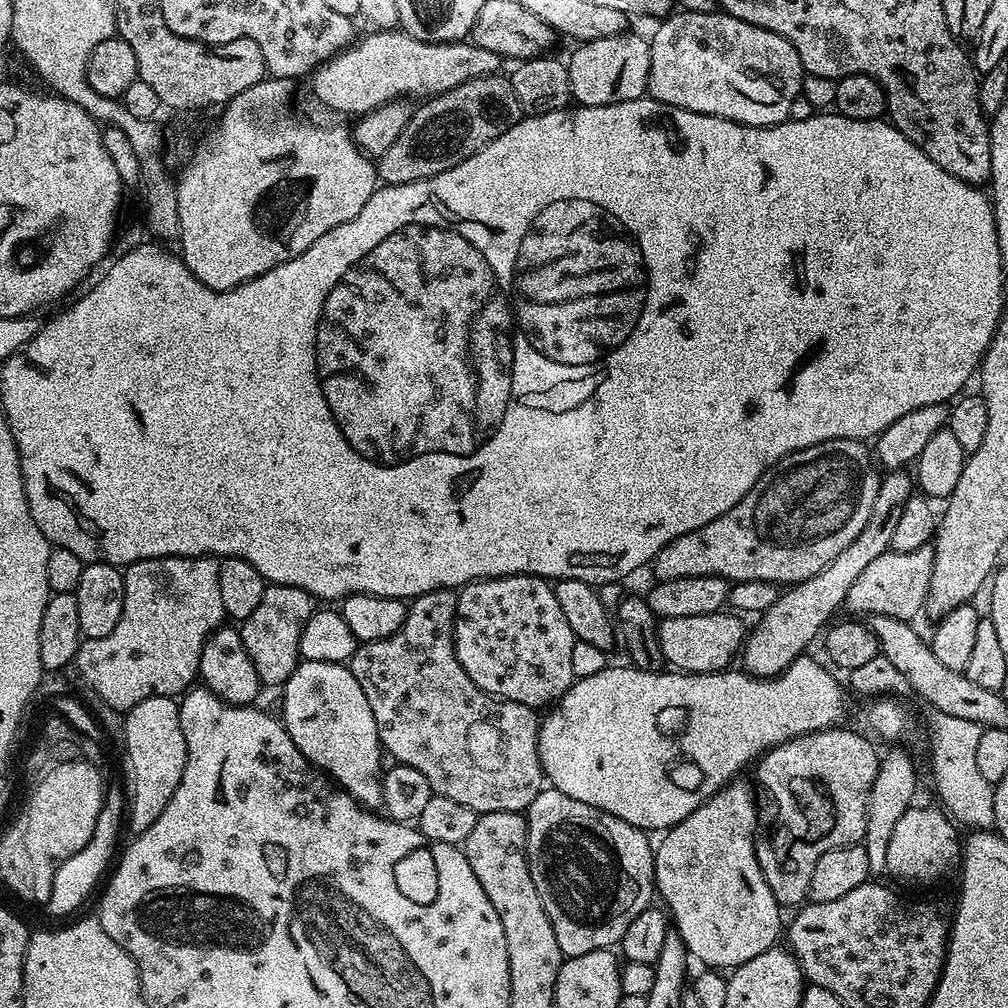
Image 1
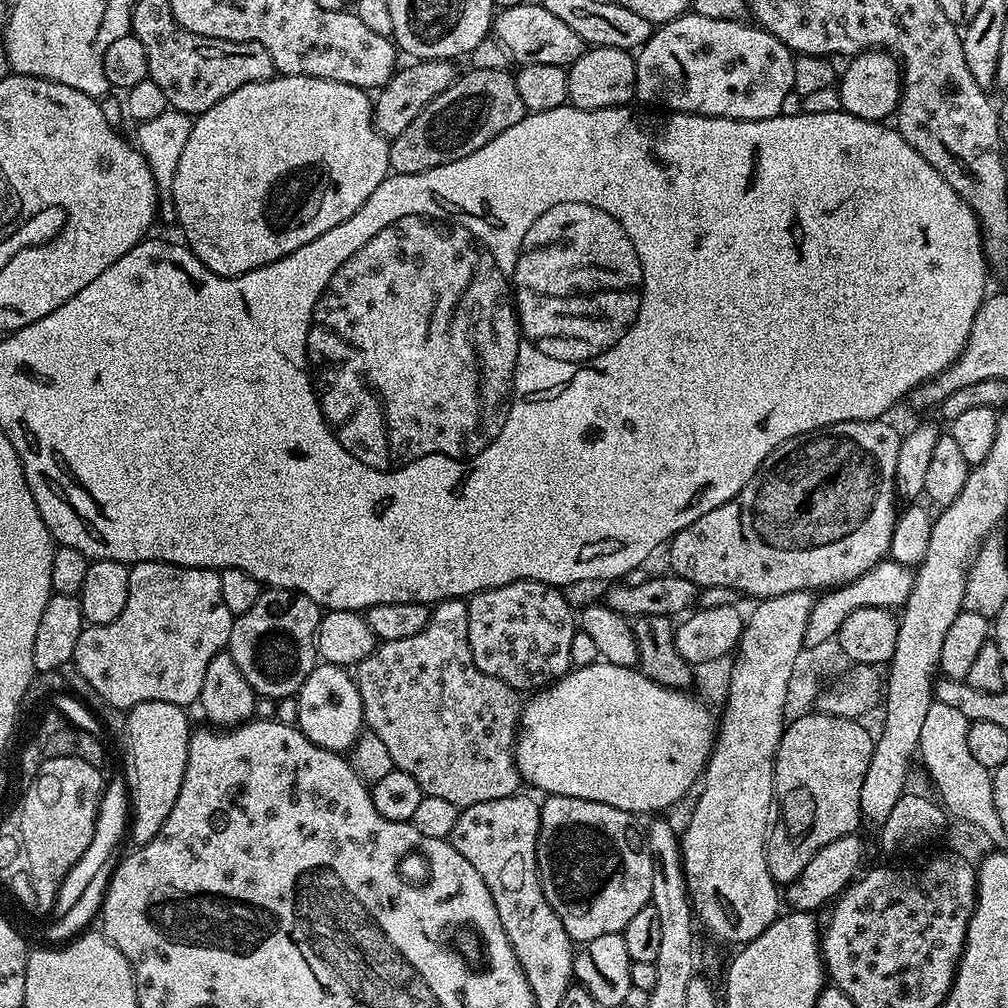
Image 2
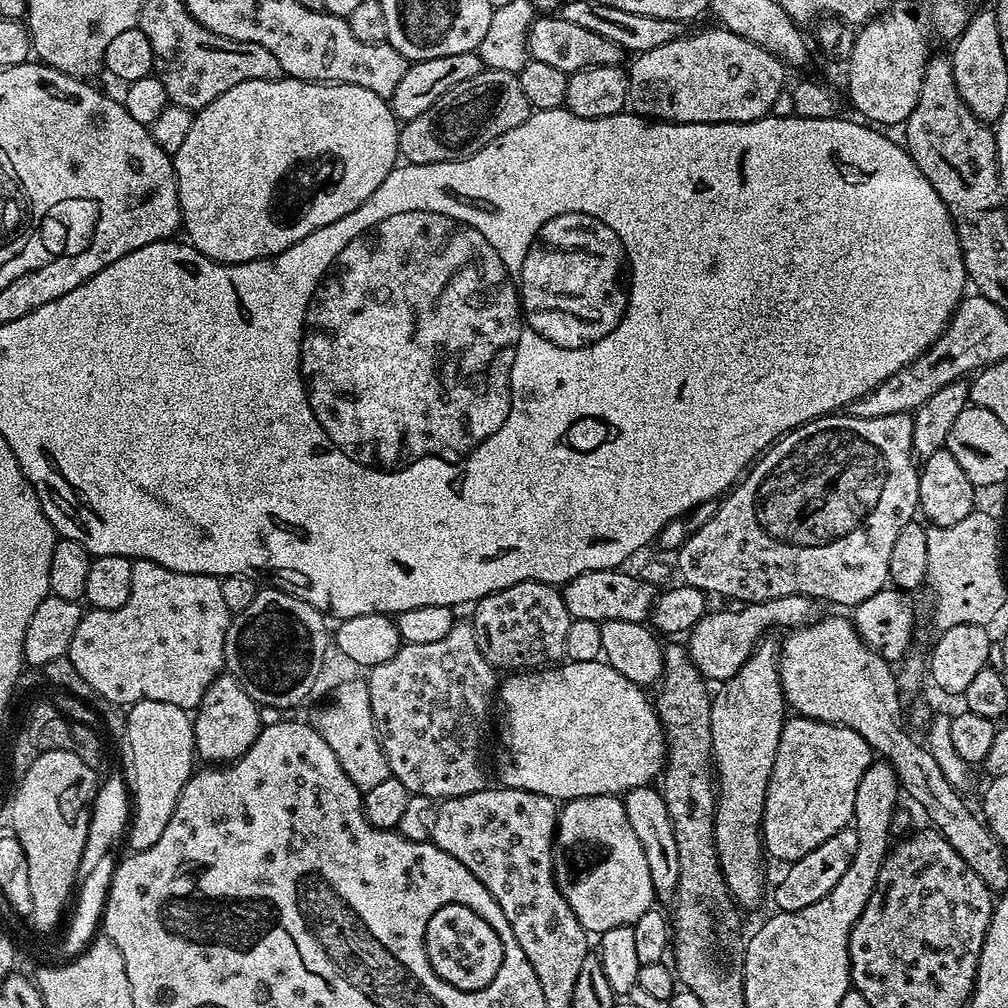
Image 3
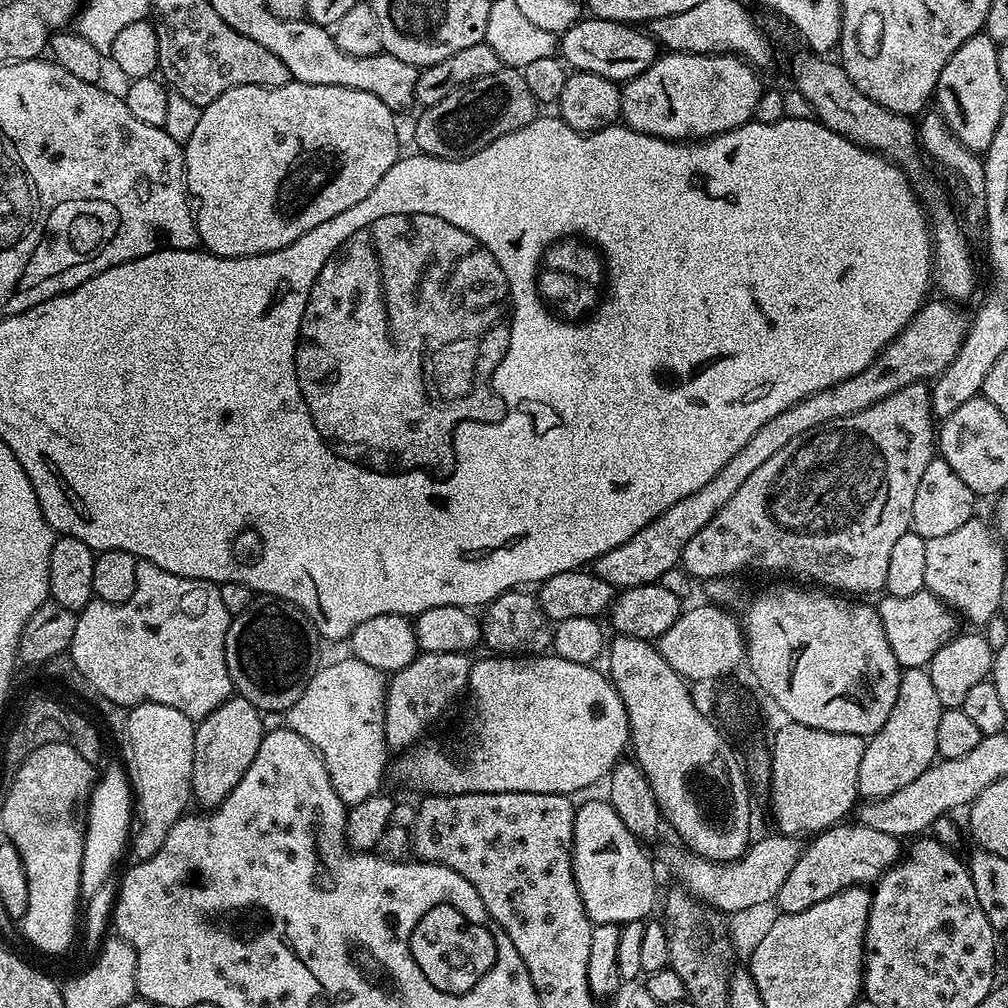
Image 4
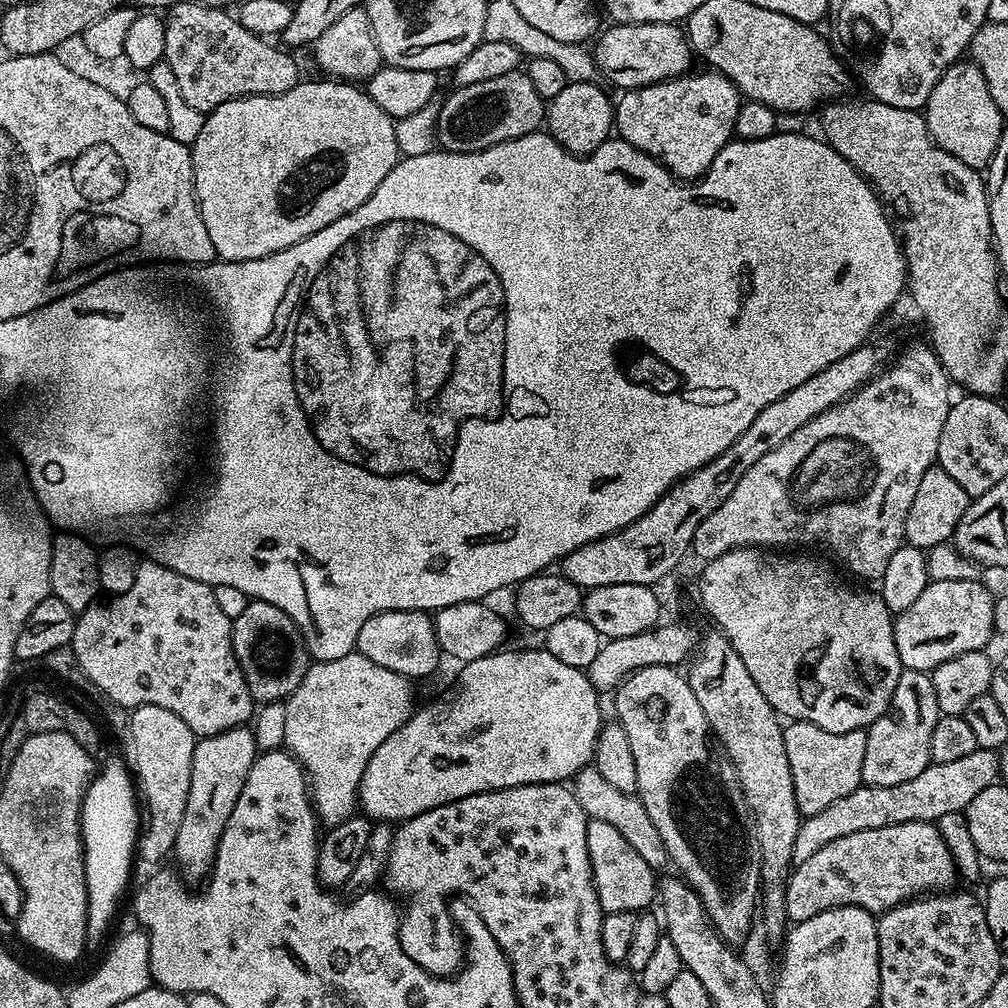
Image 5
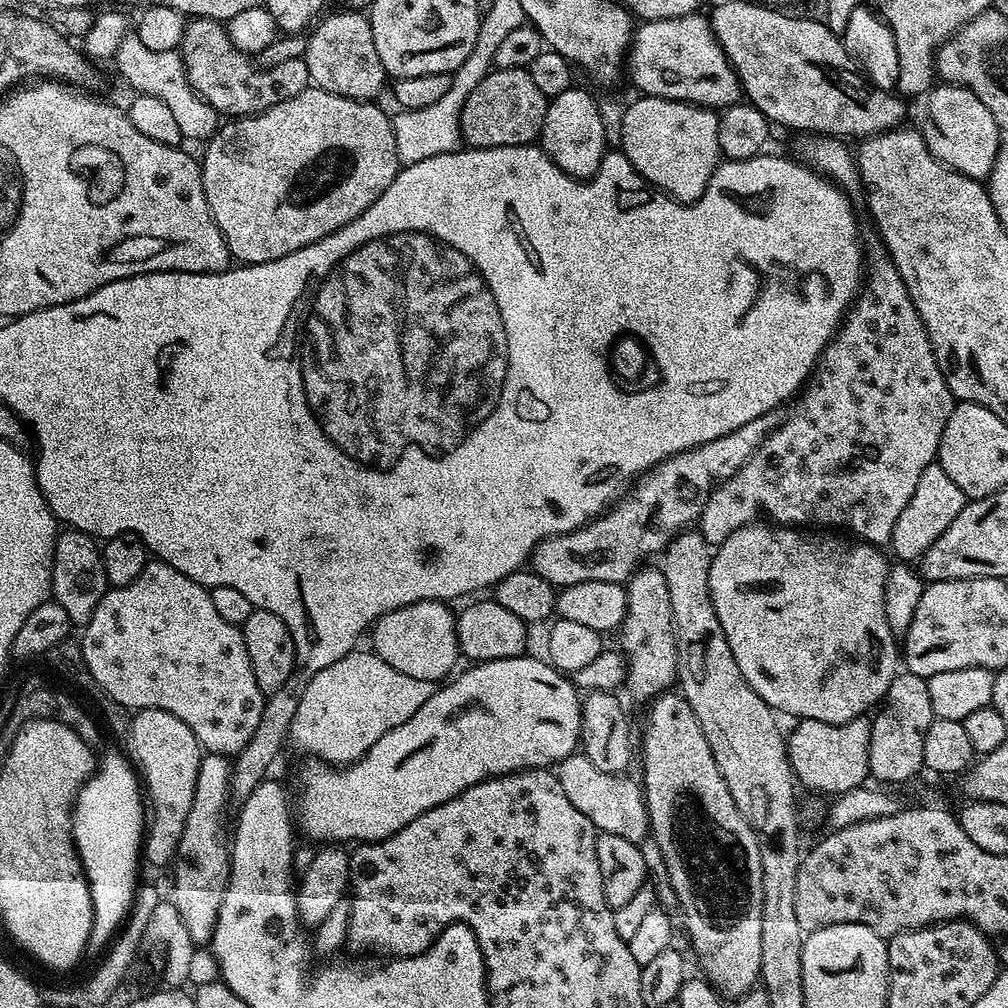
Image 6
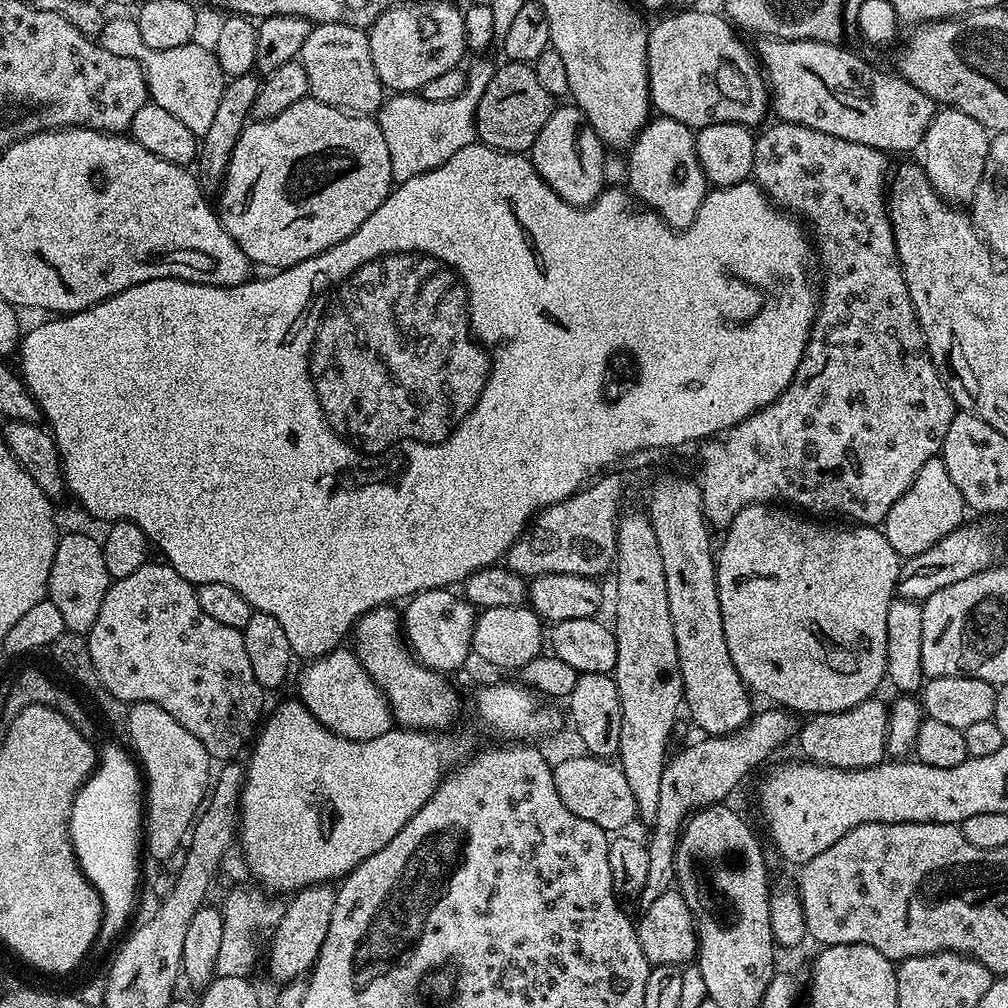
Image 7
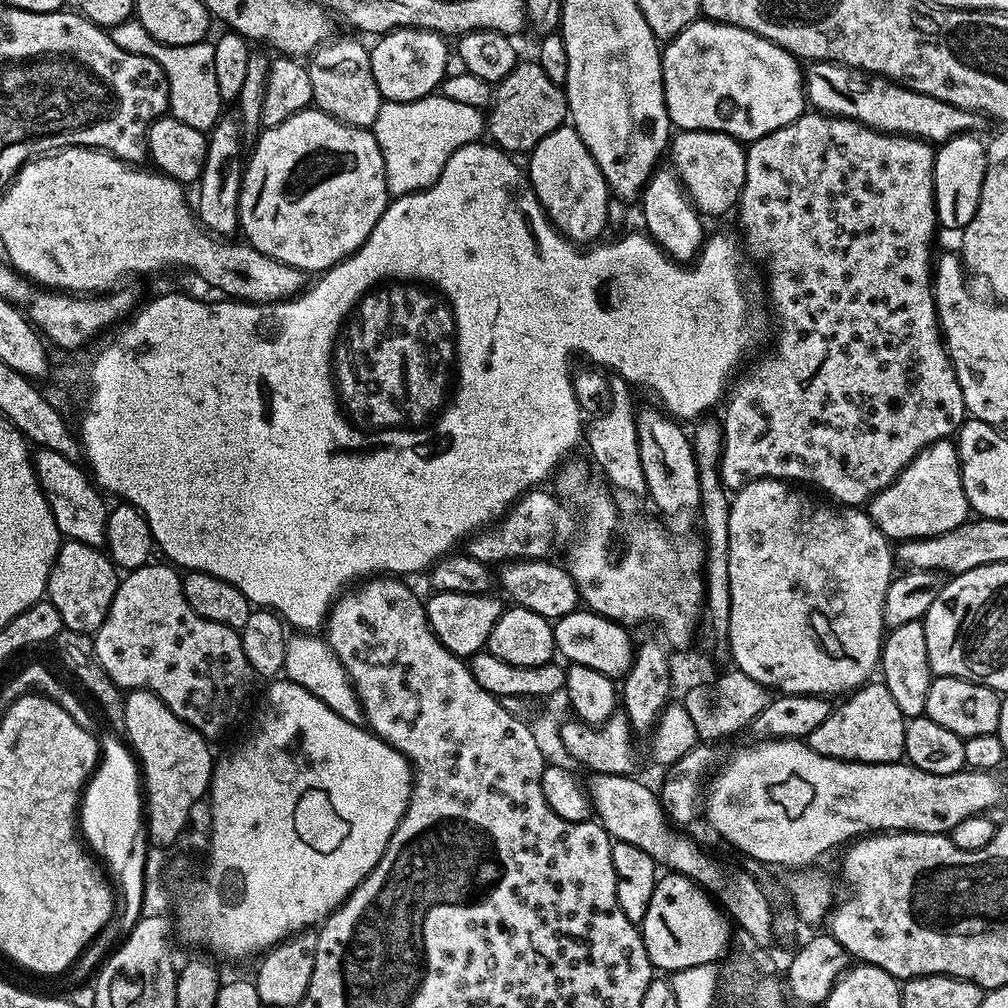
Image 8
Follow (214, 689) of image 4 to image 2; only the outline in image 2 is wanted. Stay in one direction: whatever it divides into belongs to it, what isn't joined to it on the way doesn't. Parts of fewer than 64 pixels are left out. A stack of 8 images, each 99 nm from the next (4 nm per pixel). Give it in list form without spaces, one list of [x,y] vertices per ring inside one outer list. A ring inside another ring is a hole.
[[[151,560],[131,565],[128,577],[130,594],[126,594],[122,614],[109,624],[85,626],[82,634],[78,634],[72,664],[110,706],[127,710],[142,702],[170,702],[187,709],[188,704],[199,701],[206,666],[228,647],[234,617],[222,599],[220,573],[215,568],[187,568]]]

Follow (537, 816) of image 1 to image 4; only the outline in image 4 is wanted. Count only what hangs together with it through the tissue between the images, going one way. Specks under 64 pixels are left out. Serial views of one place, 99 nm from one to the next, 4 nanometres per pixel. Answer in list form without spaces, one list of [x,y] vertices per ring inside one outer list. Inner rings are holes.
[[[607,799],[588,800],[576,808],[574,818],[574,834],[572,835],[572,873],[578,886],[578,894],[582,898],[582,906],[593,924],[625,925],[635,920],[644,920],[652,907],[657,907],[656,872],[644,853],[645,845],[637,836],[626,830],[626,822],[618,818],[614,806]]]

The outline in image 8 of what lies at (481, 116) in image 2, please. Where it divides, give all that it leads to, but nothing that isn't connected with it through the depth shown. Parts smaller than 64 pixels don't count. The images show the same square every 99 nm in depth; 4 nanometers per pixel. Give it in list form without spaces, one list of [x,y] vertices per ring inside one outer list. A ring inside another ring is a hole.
[[[517,62],[514,70],[495,85],[492,102],[486,109],[486,132],[491,143],[509,154],[527,154],[550,130],[558,130],[569,119],[568,99],[561,85],[546,78],[546,70],[535,62]]]

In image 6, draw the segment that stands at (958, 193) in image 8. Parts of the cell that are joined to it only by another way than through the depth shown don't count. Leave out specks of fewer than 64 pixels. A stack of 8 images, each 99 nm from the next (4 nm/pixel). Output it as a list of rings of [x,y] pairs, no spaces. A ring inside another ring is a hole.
[[[937,83],[927,93],[927,100],[922,131],[930,154],[958,174],[987,181],[1002,143],[1002,130],[998,122],[994,122],[994,114],[982,106],[982,98],[978,98],[978,94],[957,84]]]

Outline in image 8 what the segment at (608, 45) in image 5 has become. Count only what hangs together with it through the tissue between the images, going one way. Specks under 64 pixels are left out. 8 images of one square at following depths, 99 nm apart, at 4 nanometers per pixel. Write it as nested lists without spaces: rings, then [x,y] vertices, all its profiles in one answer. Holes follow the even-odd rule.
[[[698,19],[663,45],[660,61],[666,110],[677,129],[721,132],[751,142],[790,126],[806,111],[801,61],[750,30]]]

